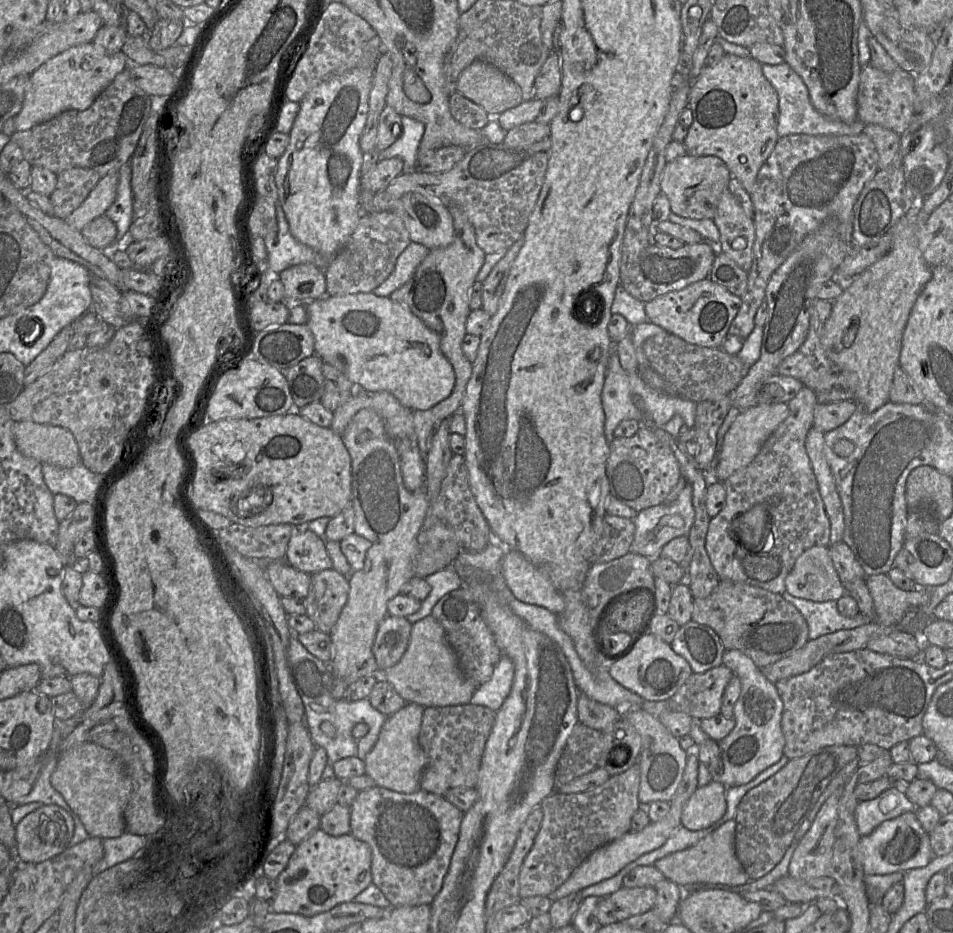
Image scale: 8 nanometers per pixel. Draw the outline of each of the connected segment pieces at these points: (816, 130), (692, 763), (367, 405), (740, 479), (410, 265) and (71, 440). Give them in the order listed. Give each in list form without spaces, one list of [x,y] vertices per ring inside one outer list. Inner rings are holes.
[[[786,63],[779,65],[762,64],[762,71],[778,94],[779,117],[777,133],[779,138],[793,134],[822,135],[857,135],[862,133],[865,124],[860,120],[846,124],[831,120],[820,114],[812,105],[807,86],[802,78]]]
[[[696,745],[687,750],[687,763],[684,769],[682,780],[678,786],[676,794],[670,801],[670,810],[667,815],[657,821],[650,822],[643,830],[639,832],[629,831],[620,838],[603,845],[593,851],[581,865],[572,873],[570,878],[557,888],[548,897],[551,902],[564,898],[570,894],[580,892],[581,890],[599,883],[603,880],[613,877],[626,865],[636,860],[645,853],[651,852],[664,845],[670,835],[682,825],[681,816],[683,808],[698,786],[698,756],[696,754]]]
[[[356,389],[355,394],[333,413],[333,420],[330,427],[331,430],[341,436],[352,418],[362,409],[371,409],[381,417],[385,430],[394,442],[398,452],[405,488],[410,492],[422,489],[425,484],[426,463],[418,447],[414,428],[413,411],[403,407],[399,401],[388,392],[373,393]]]
[[[803,386],[787,403],[788,416],[764,442],[753,461],[723,481],[725,506],[711,518],[705,542],[707,554],[721,581],[745,583],[782,595],[786,592],[785,579],[796,559],[813,546],[831,545],[829,518],[805,449],[805,439],[813,425],[816,403],[814,391]]]
[[[411,241],[398,256],[395,268],[390,276],[372,293],[377,297],[389,297],[412,278],[417,267],[425,259],[429,251],[423,245]]]
[[[16,421],[12,431],[18,450],[26,457],[64,468],[82,463],[75,437],[66,428]]]

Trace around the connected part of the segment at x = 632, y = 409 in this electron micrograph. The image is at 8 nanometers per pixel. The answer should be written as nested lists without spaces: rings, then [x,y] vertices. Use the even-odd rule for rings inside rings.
[[[614,345],[601,393],[601,402],[605,414],[604,434],[608,444],[614,438],[615,428],[627,419],[638,421],[640,426],[663,427],[673,416],[679,415],[686,426],[694,427],[696,403],[679,395],[669,395],[652,389],[643,382],[638,372],[625,371]]]

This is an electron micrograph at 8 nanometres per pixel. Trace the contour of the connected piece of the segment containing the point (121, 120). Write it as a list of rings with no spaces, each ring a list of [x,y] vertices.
[[[127,68],[114,78],[87,110],[68,110],[29,130],[15,131],[10,141],[21,148],[24,160],[31,167],[41,166],[56,175],[74,167],[87,168],[96,171],[102,178],[110,173],[118,173],[130,159],[150,114],[151,96],[136,85]]]

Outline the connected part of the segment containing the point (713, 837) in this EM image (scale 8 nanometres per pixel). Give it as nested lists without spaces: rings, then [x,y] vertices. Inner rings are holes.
[[[728,820],[694,846],[671,853],[657,860],[653,865],[666,879],[680,887],[710,883],[730,886],[744,885],[750,879],[736,856],[735,834],[736,821]]]

